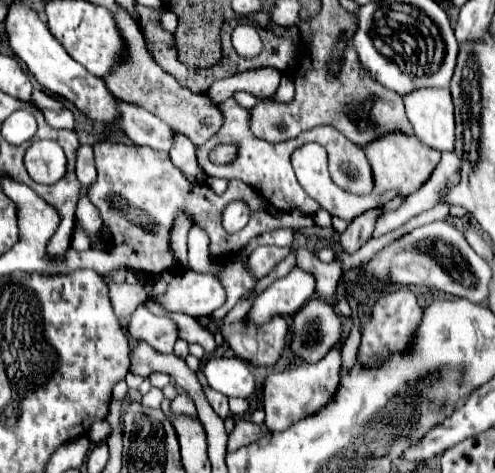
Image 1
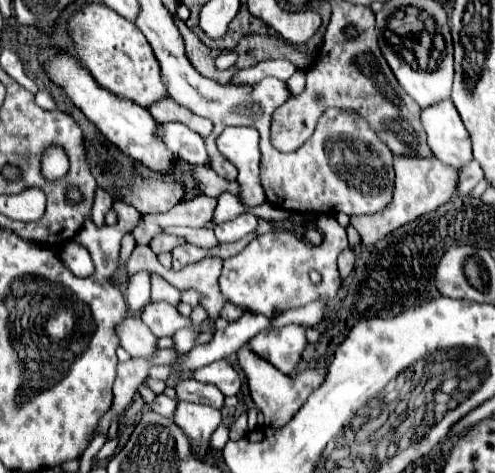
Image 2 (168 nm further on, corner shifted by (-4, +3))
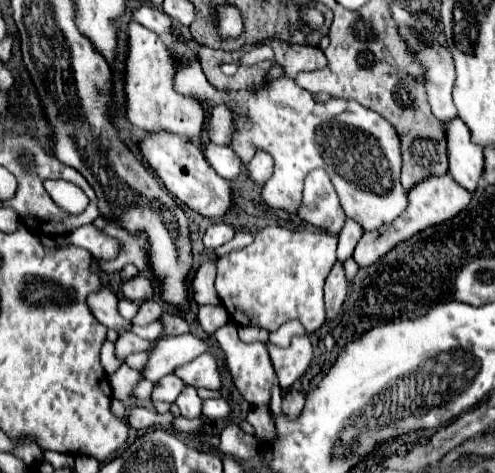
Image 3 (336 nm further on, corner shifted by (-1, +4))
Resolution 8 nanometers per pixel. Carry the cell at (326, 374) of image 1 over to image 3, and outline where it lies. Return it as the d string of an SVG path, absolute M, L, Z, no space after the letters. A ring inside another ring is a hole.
M234 324L222 326L214 336L216 336L220 348L222 348L224 354L226 354L226 362L230 362L228 370L230 370L232 380L234 380L236 388L240 390L242 398L248 400L252 406L268 406L268 404L270 404L270 392L272 392L272 388L274 388L274 384L276 384L276 372L274 372L274 368L272 368L272 364L270 364L266 346L264 346L262 342L244 344L244 342L238 338L238 332L236 332L236 326L234 326Z

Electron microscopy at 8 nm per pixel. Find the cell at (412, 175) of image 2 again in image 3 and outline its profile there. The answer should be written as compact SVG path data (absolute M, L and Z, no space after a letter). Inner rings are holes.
M442 174L442 176L426 176L422 178L418 184L414 184L408 190L408 208L390 224L384 224L378 230L364 230L362 238L358 240L356 248L354 248L354 260L360 266L370 266L374 262L380 260L380 256L384 256L390 248L394 248L394 244L414 236L414 232L420 232L422 228L428 228L428 224L438 224L442 220L448 220L450 216L456 216L458 210L466 208L466 204L470 202L470 192L466 188L462 188L460 184L456 184L456 180L450 174Z

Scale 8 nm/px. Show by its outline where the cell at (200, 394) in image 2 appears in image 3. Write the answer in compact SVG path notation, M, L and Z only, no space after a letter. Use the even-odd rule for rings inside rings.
M164 376L154 392L152 392L152 400L164 400L164 402L176 402L176 398L180 396L180 392L184 390L184 380L180 380L178 376Z

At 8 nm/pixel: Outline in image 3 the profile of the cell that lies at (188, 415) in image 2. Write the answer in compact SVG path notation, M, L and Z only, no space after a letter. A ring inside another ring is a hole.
M186 386L182 396L176 400L180 408L180 416L184 418L202 418L202 398L196 394L194 386Z

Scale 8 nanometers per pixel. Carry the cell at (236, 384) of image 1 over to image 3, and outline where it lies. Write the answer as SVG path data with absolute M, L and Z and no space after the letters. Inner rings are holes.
M202 354L198 356L198 360L184 364L182 368L178 368L176 376L186 380L186 384L194 388L210 388L210 390L222 388L222 376L220 376L216 358L212 354Z

